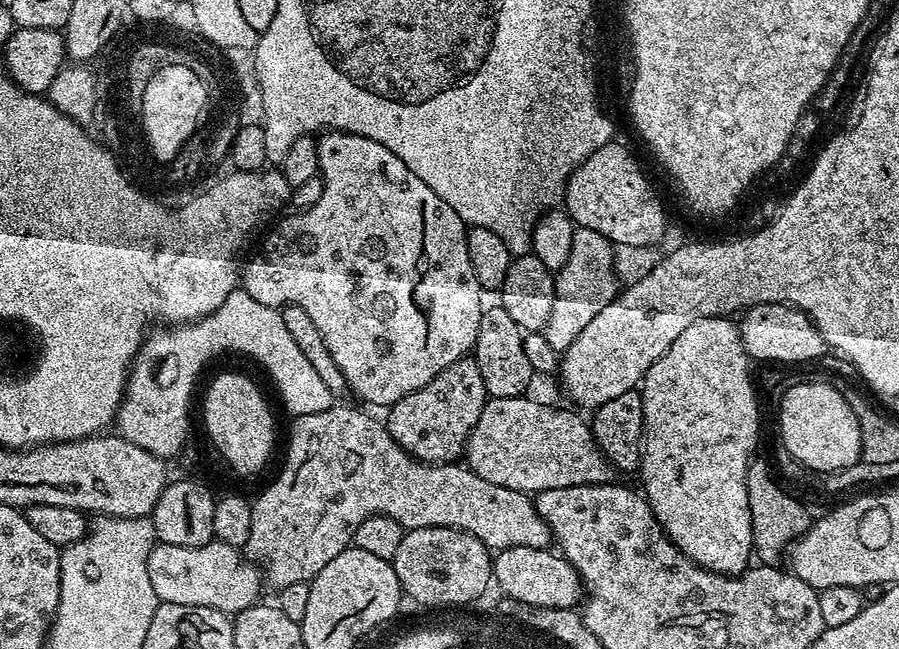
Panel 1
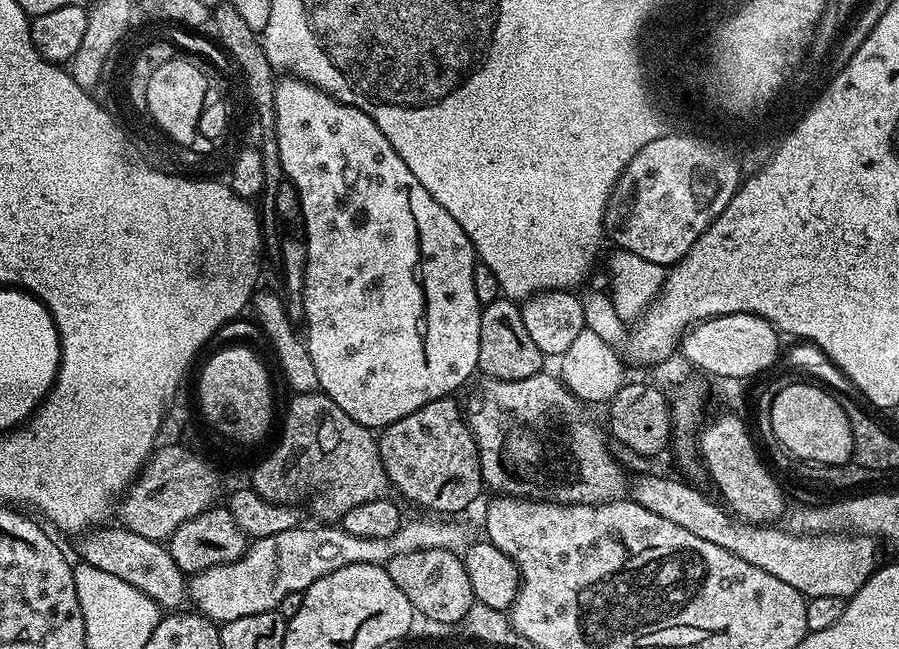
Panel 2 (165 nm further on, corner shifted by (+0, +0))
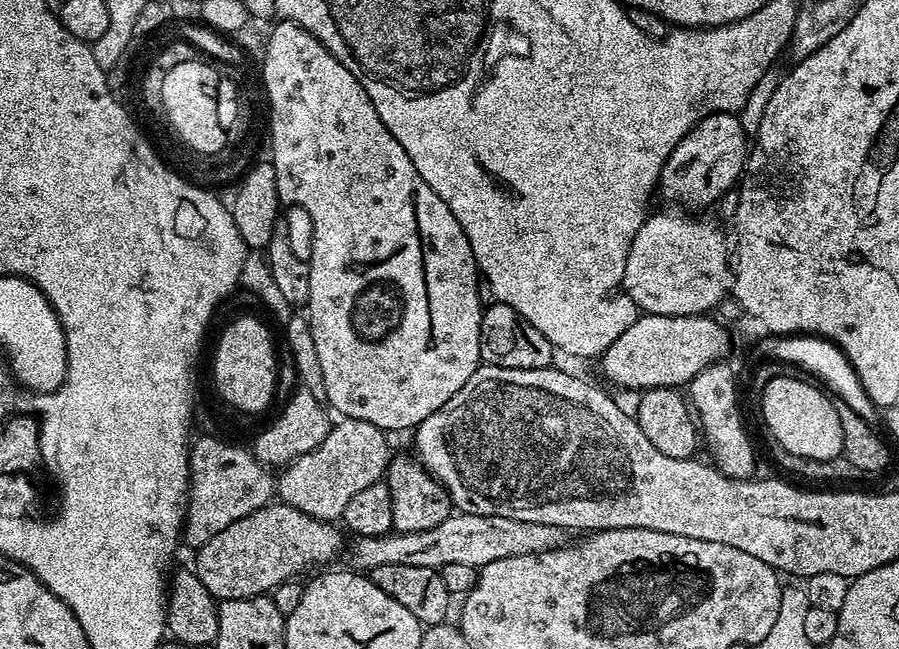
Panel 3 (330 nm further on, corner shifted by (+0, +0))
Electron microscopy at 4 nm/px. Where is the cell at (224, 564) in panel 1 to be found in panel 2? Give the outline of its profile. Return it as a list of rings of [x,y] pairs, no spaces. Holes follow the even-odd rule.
[[[424,518],[428,520],[412,520],[401,523],[398,534],[390,538],[354,538],[343,526],[320,526],[324,528],[307,528],[301,526],[282,530],[282,534],[252,540],[250,547],[244,555],[234,562],[222,566],[210,566],[210,570],[202,570],[195,573],[187,581],[187,595],[191,603],[196,604],[203,615],[213,622],[223,622],[234,618],[246,618],[246,614],[262,614],[276,610],[282,598],[294,591],[304,592],[318,578],[330,574],[334,570],[342,570],[342,566],[354,566],[355,564],[387,565],[390,558],[398,554],[414,554],[414,550],[450,550],[459,553],[468,547],[470,537],[468,532],[460,524],[451,524],[448,518]]]

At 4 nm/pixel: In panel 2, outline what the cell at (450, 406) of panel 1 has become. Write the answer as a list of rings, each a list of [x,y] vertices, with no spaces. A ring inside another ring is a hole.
[[[445,398],[428,402],[426,406],[422,406],[418,410],[414,410],[414,414],[406,414],[406,418],[398,418],[398,422],[389,424],[387,428],[379,433],[378,443],[380,445],[380,461],[388,475],[388,483],[393,489],[396,488],[409,500],[412,504],[417,504],[420,508],[425,508],[428,514],[452,514],[448,512],[464,512],[476,499],[480,496],[480,488],[482,489],[482,477],[480,474],[480,451],[476,448],[476,439],[473,438],[472,432],[468,428],[468,422],[464,419],[461,405],[455,404],[455,399]]]

